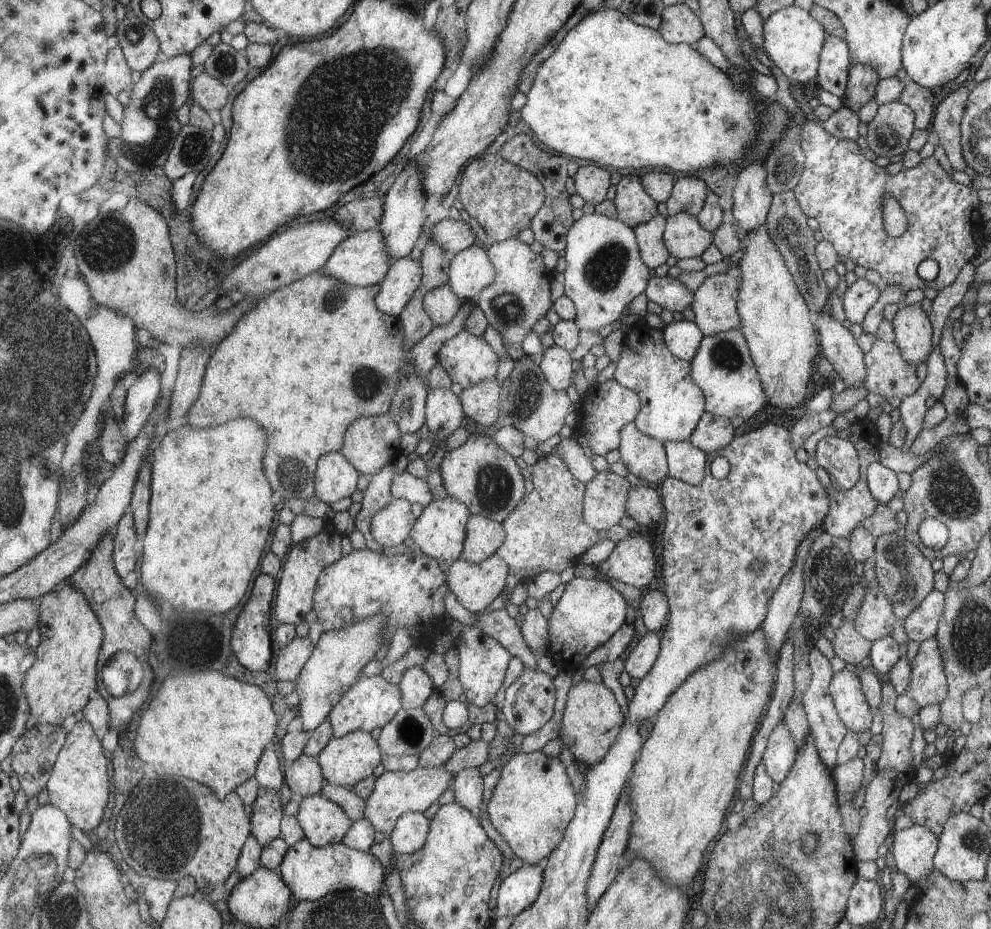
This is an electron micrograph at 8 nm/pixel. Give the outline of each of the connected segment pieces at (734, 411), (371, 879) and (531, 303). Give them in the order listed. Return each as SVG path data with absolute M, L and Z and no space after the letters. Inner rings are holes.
M739 329L704 336L699 351L690 362L692 382L705 396L705 412L728 419L740 416L746 421L766 402L762 378L752 360L747 340Z
M304 837L290 846L279 864L278 873L290 886L296 902L320 900L323 896L342 891L360 891L379 897L385 887L385 868L370 852L348 848L336 843L318 848Z
M517 238L495 241L488 248L488 256L495 265L495 280L478 296L476 305L486 315L487 324L498 330L504 346L521 345L524 337L530 334L534 322L542 318L552 306L550 280L555 276L555 272L550 272L544 266L540 254L534 254L528 244Z

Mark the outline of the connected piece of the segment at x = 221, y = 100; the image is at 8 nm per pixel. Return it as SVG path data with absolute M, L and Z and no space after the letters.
M205 70L195 72L190 82L191 98L204 110L220 110L228 102L231 89L210 76Z

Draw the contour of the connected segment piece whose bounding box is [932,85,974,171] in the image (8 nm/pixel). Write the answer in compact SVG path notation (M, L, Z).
M974 85L960 87L955 92L952 92L943 98L943 100L941 100L939 103L940 106L936 108L935 120L932 123L933 129L939 136L939 145L944 148L951 166L960 171L966 170L967 166L967 162L962 156L960 123L967 103L968 95L973 87Z

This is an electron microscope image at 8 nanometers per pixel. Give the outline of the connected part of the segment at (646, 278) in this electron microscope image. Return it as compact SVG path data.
M585 214L574 221L566 236L564 248L566 268L564 270L565 295L576 307L574 324L579 330L597 333L614 323L626 306L644 290L650 282L650 269L644 264L638 237L631 225L617 218L606 218L601 214Z

